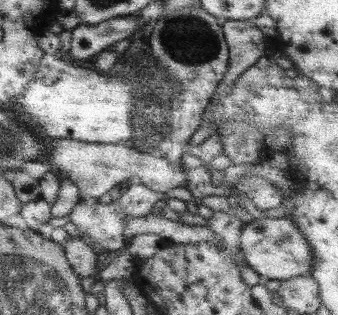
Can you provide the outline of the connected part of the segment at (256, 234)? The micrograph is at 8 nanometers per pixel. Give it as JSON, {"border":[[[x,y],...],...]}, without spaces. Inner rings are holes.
{"border":[[[257,218],[246,223],[241,232],[241,259],[265,280],[288,280],[293,276],[308,276],[313,269],[311,244],[290,219]]]}

